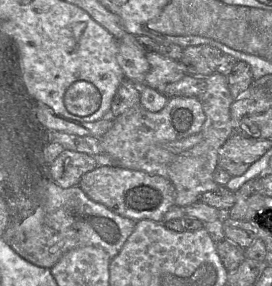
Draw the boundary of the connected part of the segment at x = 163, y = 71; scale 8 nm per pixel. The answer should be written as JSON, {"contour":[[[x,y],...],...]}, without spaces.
{"contour":[[[151,51],[145,53],[150,69],[146,74],[144,86],[151,87],[162,92],[162,89],[173,81],[187,75],[187,68],[181,60],[173,60]]]}

